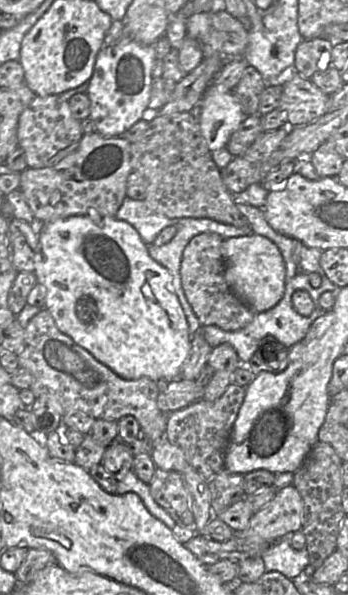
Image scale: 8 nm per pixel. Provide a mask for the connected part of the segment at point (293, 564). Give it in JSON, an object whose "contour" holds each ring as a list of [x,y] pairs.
{"contour":[[[283,537],[266,548],[261,555],[266,572],[278,571],[289,579],[294,579],[309,564],[308,551],[296,550],[291,546],[291,537]]]}

